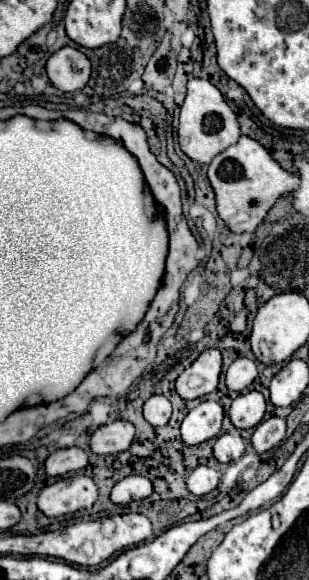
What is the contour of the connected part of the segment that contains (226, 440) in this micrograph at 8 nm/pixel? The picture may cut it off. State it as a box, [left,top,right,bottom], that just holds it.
[213,433,245,463]

